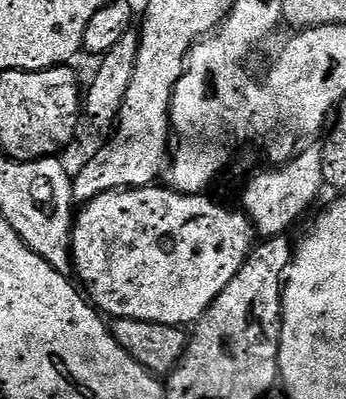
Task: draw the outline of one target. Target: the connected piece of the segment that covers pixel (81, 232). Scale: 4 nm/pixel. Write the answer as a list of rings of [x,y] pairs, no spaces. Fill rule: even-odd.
[[[170,186],[159,187],[121,188],[112,192],[101,192],[92,197],[91,200],[86,201],[78,209],[77,215],[74,217],[71,225],[71,263],[73,272],[74,275],[79,275],[80,281],[78,280],[78,283],[85,289],[86,295],[104,313],[111,312],[110,314],[115,316],[140,316],[143,320],[160,320],[163,323],[184,322],[183,320],[189,319],[190,316],[198,318],[207,311],[208,305],[219,295],[220,290],[227,283],[228,279],[237,274],[237,270],[252,251],[251,236],[253,237],[253,225],[245,211],[237,210],[237,212],[234,212],[233,209],[226,208],[225,205],[218,204],[215,200],[210,200],[210,195],[207,194],[188,194],[186,192],[176,192]]]

